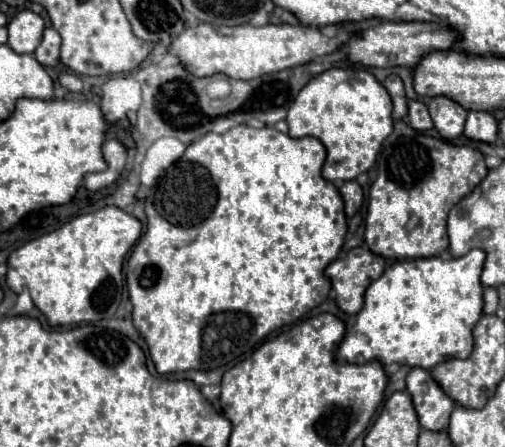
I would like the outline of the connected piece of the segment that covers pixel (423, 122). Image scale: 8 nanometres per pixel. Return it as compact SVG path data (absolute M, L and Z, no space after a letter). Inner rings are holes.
M409 101L409 125L415 131L427 131L433 127L427 105L423 101Z

